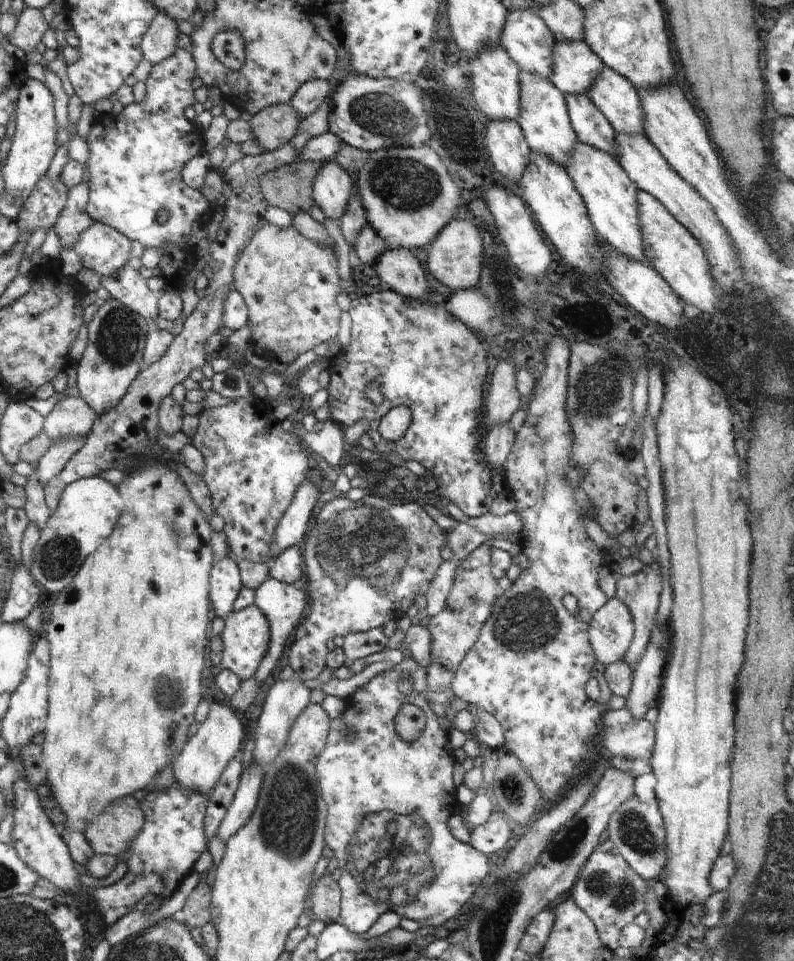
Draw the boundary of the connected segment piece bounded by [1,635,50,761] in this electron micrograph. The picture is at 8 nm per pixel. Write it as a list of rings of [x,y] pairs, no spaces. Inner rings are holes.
[[[42,635],[37,636],[30,657],[28,658],[24,680],[18,684],[18,688],[11,695],[9,708],[2,722],[2,738],[6,741],[6,754],[10,761],[19,760],[20,748],[32,741],[32,738],[44,730],[48,711],[48,682],[49,682],[49,658],[50,644]]]

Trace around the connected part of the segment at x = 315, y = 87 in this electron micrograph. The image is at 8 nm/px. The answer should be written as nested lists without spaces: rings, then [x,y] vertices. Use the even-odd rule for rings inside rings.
[[[321,79],[310,80],[298,88],[289,104],[300,114],[298,118],[306,118],[318,110],[318,106],[330,93],[330,83]]]

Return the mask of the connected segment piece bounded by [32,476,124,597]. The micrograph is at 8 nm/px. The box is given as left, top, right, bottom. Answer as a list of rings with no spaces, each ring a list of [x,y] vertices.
[[[102,477],[80,478],[66,486],[58,508],[54,510],[46,528],[39,532],[38,544],[34,550],[32,576],[35,583],[53,597],[65,590],[84,560],[98,550],[106,538],[118,526],[124,502],[115,486]]]

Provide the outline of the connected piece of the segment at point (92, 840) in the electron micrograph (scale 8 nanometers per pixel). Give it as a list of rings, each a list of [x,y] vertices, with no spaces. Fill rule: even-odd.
[[[133,796],[114,802],[100,818],[86,824],[83,836],[98,855],[121,857],[144,826],[144,814]]]

